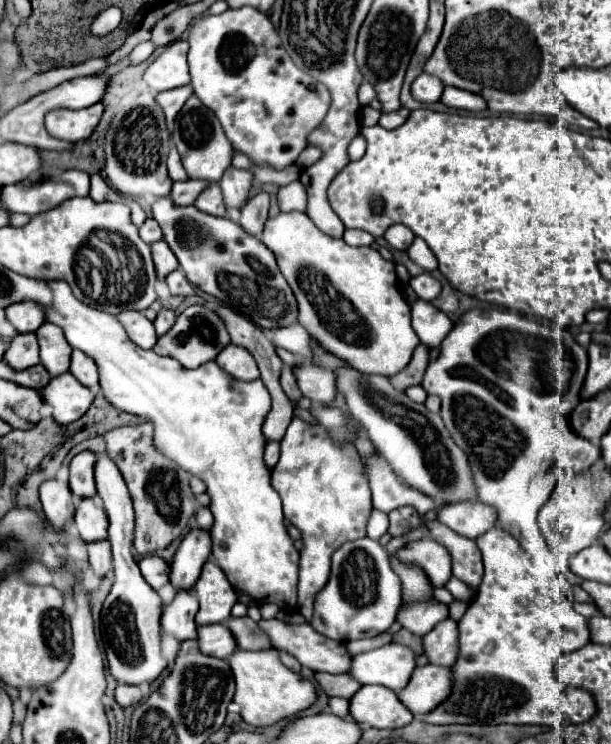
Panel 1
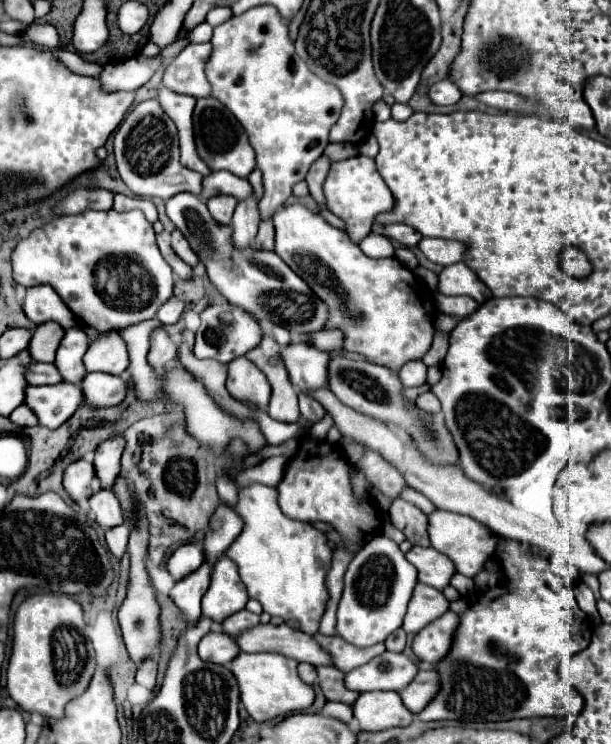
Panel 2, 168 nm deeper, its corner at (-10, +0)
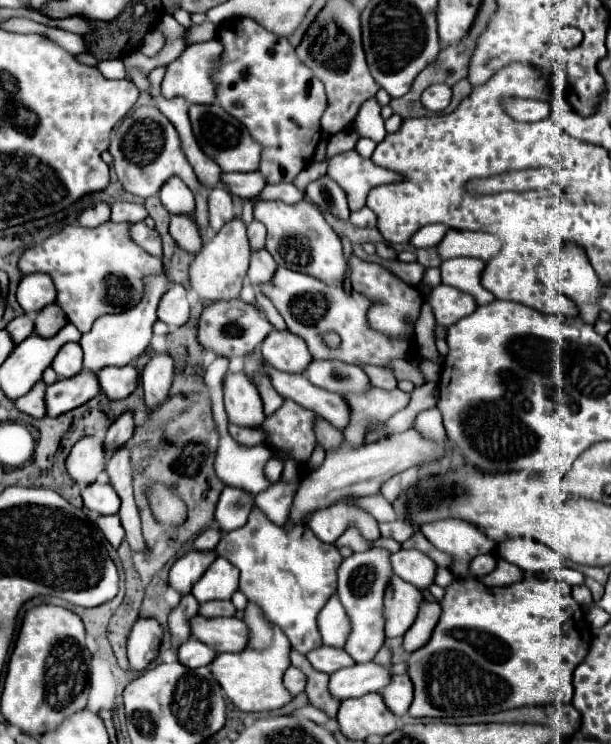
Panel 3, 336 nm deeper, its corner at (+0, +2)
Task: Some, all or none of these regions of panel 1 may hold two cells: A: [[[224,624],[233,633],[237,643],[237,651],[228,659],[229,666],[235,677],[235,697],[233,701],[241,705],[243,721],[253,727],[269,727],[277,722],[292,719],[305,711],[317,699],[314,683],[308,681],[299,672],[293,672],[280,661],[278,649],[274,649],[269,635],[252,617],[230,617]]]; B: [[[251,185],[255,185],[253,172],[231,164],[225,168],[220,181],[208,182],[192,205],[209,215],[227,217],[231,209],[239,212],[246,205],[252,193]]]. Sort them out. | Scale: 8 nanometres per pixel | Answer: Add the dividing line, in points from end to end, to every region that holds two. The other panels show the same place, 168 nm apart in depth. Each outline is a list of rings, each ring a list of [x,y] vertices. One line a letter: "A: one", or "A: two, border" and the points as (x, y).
A: two, border (238, 647), (247, 650), (272, 648)
B: two, border (218, 182), (225, 208), (228, 211)

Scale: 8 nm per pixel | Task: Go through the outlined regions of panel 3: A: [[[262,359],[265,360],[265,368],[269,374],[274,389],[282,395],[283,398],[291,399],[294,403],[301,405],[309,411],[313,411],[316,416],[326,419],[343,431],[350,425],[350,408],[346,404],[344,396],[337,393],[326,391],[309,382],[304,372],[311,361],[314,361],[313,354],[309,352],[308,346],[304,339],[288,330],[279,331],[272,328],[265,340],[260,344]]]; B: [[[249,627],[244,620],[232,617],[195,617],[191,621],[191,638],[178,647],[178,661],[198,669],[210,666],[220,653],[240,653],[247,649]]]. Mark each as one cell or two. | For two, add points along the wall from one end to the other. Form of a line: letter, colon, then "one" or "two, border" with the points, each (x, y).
A: two, border (266, 361), (278, 370), (303, 374)
B: two, border (191, 638), (195, 637), (198, 640), (202, 640), (218, 653)

